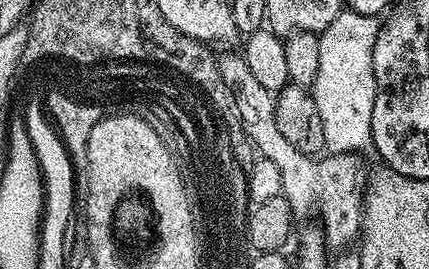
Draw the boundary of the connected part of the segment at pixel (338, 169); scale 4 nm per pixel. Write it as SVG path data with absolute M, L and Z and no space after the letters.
M243 63L231 66L225 73L225 82L237 100L245 136L260 156L271 159L271 163L279 169L279 175L282 176L281 196L287 199L294 214L301 218L311 212L318 213L321 216L320 224L323 226L325 240L334 250L337 248L337 251L341 251L352 246L361 232L361 207L367 180L367 169L357 162L358 154L338 153L329 155L326 161L317 161L321 159L301 153L291 147L287 139L283 139L283 134L273 121L274 94L259 87L255 75L251 75L251 67Z

